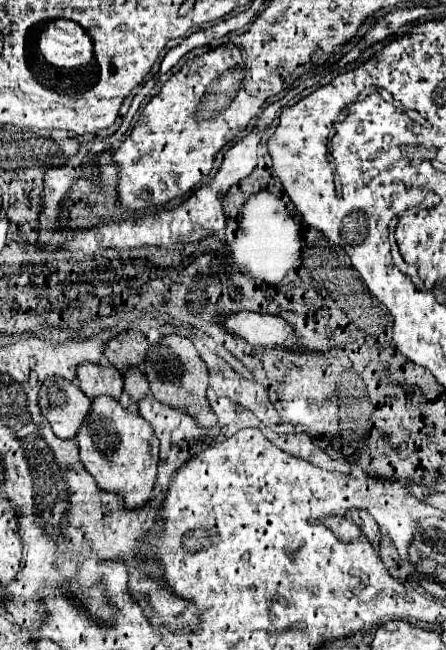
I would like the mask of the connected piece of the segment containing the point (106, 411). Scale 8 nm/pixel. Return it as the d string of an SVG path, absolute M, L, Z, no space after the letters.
M96 398L92 402L90 414L80 428L78 436L80 460L86 470L96 480L98 488L112 492L122 498L128 510L138 510L154 498L156 484L156 466L158 466L158 438L148 422L142 416L122 408L120 402L112 398Z

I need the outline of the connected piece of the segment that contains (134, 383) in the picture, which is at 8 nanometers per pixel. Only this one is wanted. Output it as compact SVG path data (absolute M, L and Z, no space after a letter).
M128 368L124 372L124 392L130 396L132 404L138 404L144 396L150 394L148 380L144 378L144 374L138 368Z

